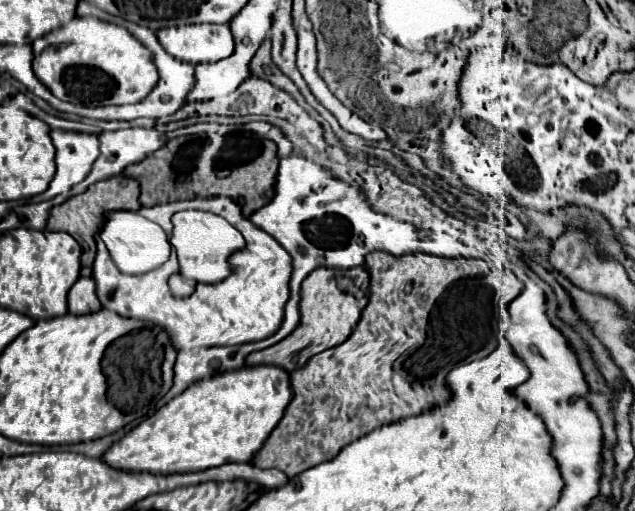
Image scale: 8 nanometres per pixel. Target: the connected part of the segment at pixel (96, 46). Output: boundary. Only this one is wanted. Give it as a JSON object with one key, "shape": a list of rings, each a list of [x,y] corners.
{"shape":[[[74,16],[68,24],[32,42],[32,68],[36,78],[60,100],[80,106],[136,104],[156,86],[156,66],[150,52],[116,24],[92,16]]]}

